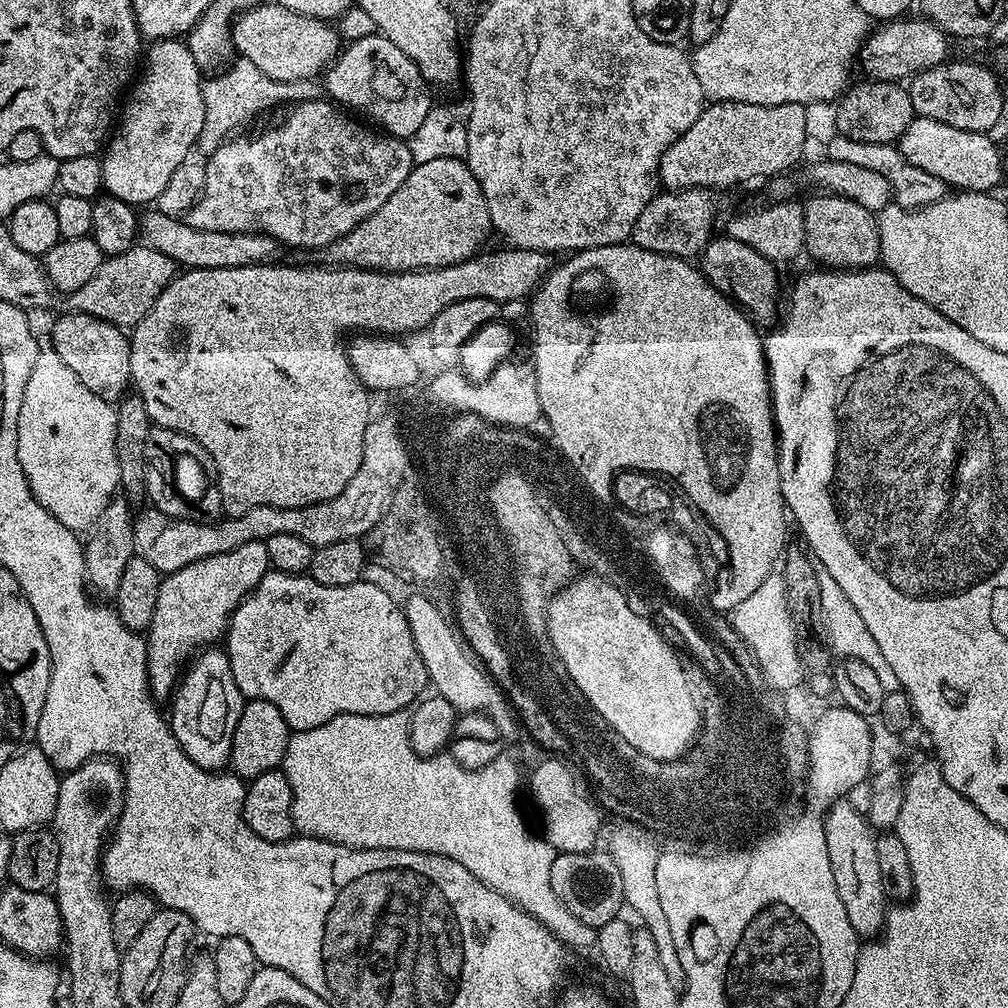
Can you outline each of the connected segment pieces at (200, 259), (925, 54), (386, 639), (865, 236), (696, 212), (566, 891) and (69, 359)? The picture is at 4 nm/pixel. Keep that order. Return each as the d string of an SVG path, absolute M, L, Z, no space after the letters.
M155 210L139 217L138 232L143 243L166 254L172 263L181 269L190 268L237 268L247 264L263 264L271 261L278 249L278 242L272 236L261 232L219 232L202 230L190 226L183 219L167 216Z
M897 18L881 23L880 28L871 33L864 41L862 49L862 61L864 68L869 72L873 81L890 80L904 82L916 75L917 72L933 68L945 63L949 59L948 44L950 38L937 24L931 24L929 20L917 18Z
M269 571L266 577L266 586L254 589L232 611L232 619L228 622L226 633L227 640L228 661L230 662L230 670L234 670L234 682L238 682L238 690L248 700L265 700L270 702L270 706L278 706L282 718L288 723L292 732L314 730L314 726L322 726L322 722L330 722L330 718L342 714L381 716L382 714L405 711L421 699L422 693L420 691L424 687L427 689L430 684L426 666L422 662L422 654L418 654L418 646L414 646L414 638L404 617L403 607L394 598L390 598L390 594L386 594L386 590L378 590L378 586L370 586L363 582L339 588L338 586L322 586L307 574L291 576L285 572Z
M815 194L809 200L803 201L804 221L806 222L806 242L804 252L812 260L817 260L817 265L828 270L859 270L871 268L880 260L880 235L878 234L877 213L866 210L866 206L858 206L845 196L831 194Z
M684 188L680 192L661 191L653 196L650 202L646 202L646 210L642 210L642 214L638 214L638 222L634 222L634 230L630 237L631 243L651 252L661 252L667 256L699 257L700 252L714 236L712 223L716 220L716 204L712 201L712 196L713 193L706 188Z
M606 850L590 852L556 852L554 862L550 862L550 886L562 901L562 906L574 914L579 922L598 929L606 922L621 915L620 907L625 907L622 894L622 877L614 858Z
M69 311L68 316L60 316L56 325L50 329L52 349L78 374L80 381L94 390L98 398L119 401L129 391L132 371L130 370L130 350L132 345L129 337L116 325L102 318L94 318L90 314Z

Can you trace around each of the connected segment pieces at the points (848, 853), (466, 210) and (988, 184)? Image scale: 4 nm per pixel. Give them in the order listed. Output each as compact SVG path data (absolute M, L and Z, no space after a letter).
M841 798L827 809L824 816L826 850L830 854L830 870L834 873L834 886L850 926L854 926L861 938L879 937L886 915L886 897L882 890L882 878L878 867L877 837L866 816L854 810L846 798Z
M426 158L421 162L370 218L342 238L315 249L313 263L319 267L410 272L473 259L485 247L484 239L492 228L478 178L463 159Z
M916 116L901 134L898 147L902 158L906 158L910 166L918 166L918 170L926 170L926 174L934 174L934 178L942 178L942 182L949 189L991 193L996 190L1000 179L1004 176L1004 162L1000 158L1000 148L991 140L992 138L991 135L983 132L958 130L954 126L946 126L946 122L934 122L934 118Z

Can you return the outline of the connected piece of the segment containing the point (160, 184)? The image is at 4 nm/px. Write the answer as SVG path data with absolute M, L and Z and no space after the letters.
M173 38L155 41L149 48L152 49L149 52L147 49L143 61L144 73L140 81L138 76L131 85L132 93L130 88L128 101L126 96L114 135L107 141L102 156L103 191L133 206L151 205L158 194L162 194L174 170L178 170L195 149L204 116L202 73L187 43Z

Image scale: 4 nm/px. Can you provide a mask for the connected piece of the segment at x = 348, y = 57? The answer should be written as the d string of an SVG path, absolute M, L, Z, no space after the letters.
M381 34L351 41L328 65L322 83L325 93L337 105L369 116L373 120L371 123L389 136L409 138L419 128L421 131L427 125L428 112L434 107L434 101L428 97L429 85L422 78L418 66L414 66L414 62L410 62L394 42Z

